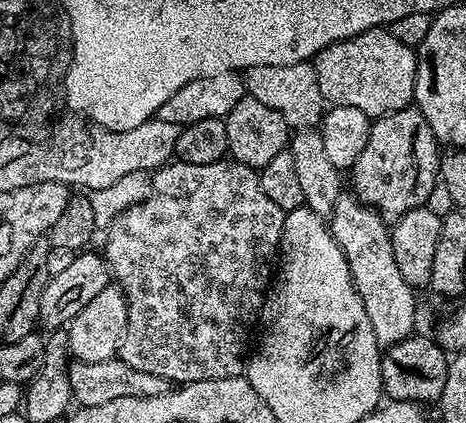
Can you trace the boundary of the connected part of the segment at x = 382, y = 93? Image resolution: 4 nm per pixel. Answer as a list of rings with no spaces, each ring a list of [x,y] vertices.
[[[389,28],[369,29],[355,37],[334,41],[318,52],[312,64],[316,83],[320,83],[320,95],[331,106],[356,107],[356,111],[364,111],[371,119],[411,108],[418,54],[402,43]]]

